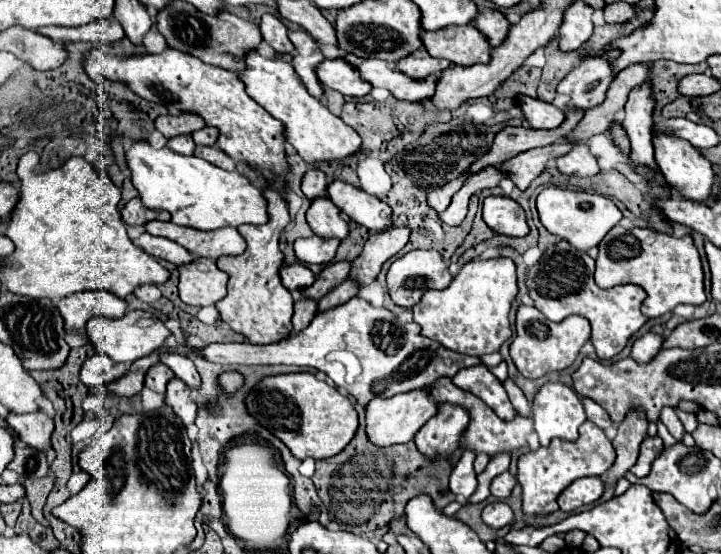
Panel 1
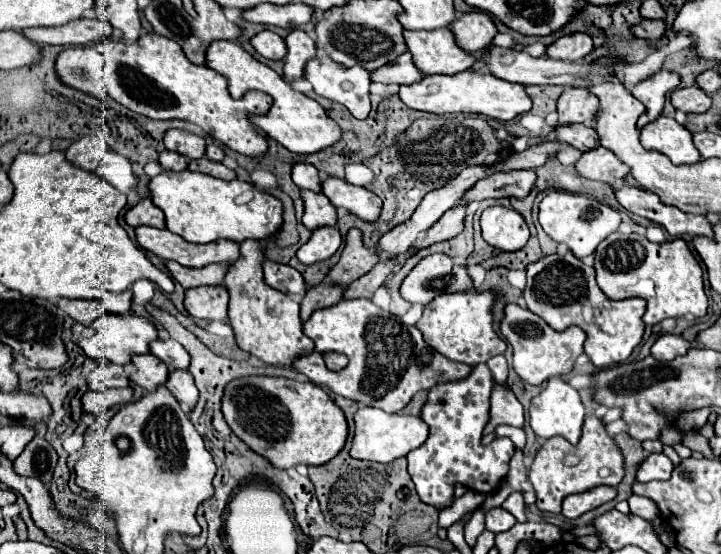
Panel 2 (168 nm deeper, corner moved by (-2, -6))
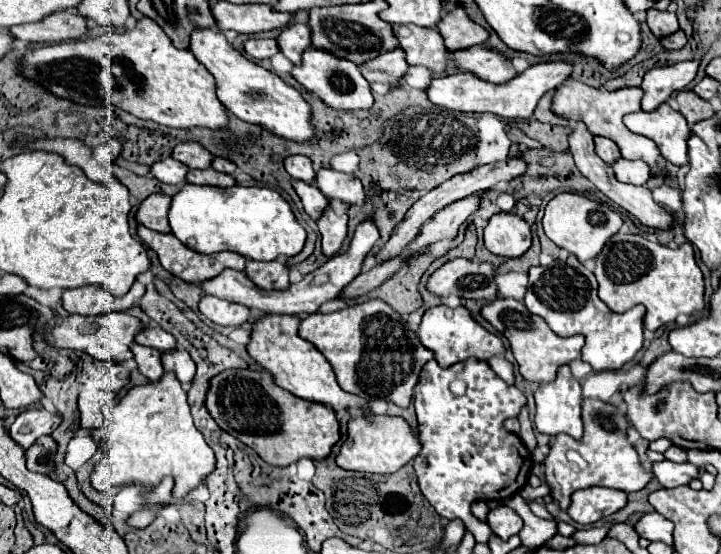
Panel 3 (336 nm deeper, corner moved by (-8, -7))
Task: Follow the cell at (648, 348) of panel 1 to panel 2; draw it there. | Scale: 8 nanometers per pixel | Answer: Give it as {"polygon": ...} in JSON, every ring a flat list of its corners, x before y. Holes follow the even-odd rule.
{"polygon":[[660,335,652,345,652,357,658,361,672,361,678,355,684,355,690,349,690,343,678,335]]}

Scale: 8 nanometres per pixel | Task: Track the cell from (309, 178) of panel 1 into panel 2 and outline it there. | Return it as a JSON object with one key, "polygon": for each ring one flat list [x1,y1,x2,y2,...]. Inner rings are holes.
{"polygon":[[296,163,294,169,292,169,292,181,304,191,316,191,320,193,320,177,318,177,318,171,314,165,308,165,308,163]]}

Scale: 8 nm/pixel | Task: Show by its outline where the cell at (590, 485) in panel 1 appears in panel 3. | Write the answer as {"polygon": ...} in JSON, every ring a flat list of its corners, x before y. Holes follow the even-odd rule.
{"polygon":[[584,488,574,492,568,514,578,524,592,524,626,506,626,492,612,488]]}

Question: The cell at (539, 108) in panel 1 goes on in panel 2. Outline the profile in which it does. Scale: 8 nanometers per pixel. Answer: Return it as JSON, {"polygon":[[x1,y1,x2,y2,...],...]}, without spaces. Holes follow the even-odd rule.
{"polygon":[[570,123,568,127,556,125,554,131,556,131,558,141,566,141,580,151,588,151,588,149,594,149,594,147,600,145,596,131,588,125,580,125,580,123]]}

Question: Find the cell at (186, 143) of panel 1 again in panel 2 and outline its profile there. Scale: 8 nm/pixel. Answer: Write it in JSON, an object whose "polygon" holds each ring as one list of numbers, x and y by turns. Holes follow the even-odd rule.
{"polygon":[[162,151,158,161,166,171,182,171,188,167,188,159,184,159,184,155,176,155,174,151]]}

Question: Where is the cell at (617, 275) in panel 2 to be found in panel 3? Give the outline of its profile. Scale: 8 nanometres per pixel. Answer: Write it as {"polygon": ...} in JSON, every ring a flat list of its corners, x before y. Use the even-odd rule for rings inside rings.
{"polygon":[[618,232,598,254,594,276,598,280,598,296,612,312,620,314,636,304,646,306,644,330,650,332,674,322,678,314,690,316,704,310,704,278,688,242,672,250,644,236]]}

